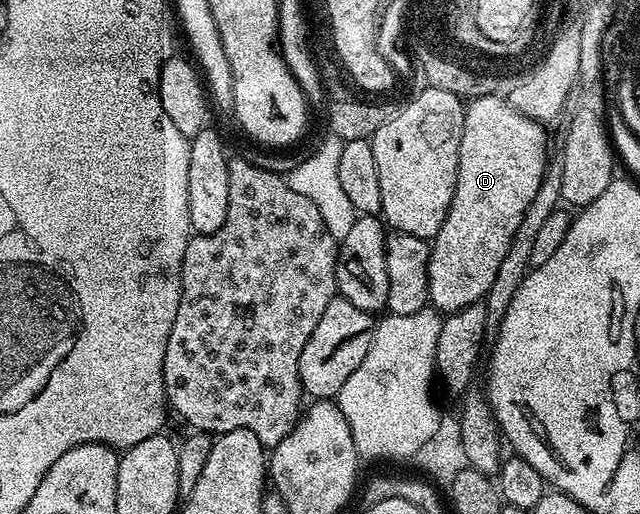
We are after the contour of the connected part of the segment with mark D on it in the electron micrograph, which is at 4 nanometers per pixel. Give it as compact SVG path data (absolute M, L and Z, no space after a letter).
M496 94L474 98L465 106L455 196L443 220L443 228L439 228L429 248L429 301L433 309L442 315L454 314L459 308L482 301L494 283L499 264L506 256L512 237L518 231L524 213L544 178L550 157L549 146L545 143L545 130L542 123L523 116L509 101Z

